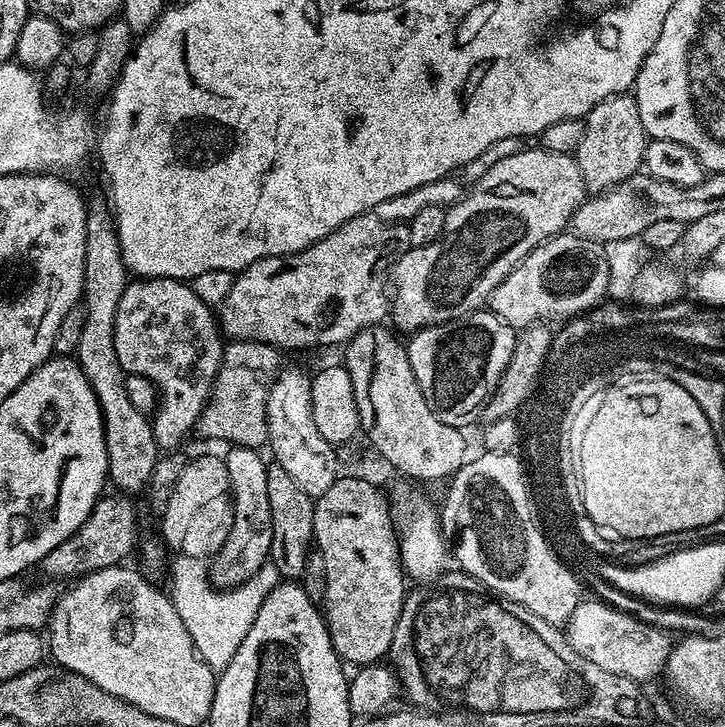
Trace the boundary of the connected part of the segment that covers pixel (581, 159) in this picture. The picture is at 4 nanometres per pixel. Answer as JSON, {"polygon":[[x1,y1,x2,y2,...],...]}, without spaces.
{"polygon":[[617,94,606,98,583,117,584,133,574,153,578,170,589,193,599,194,615,188,618,182,637,175,644,163,646,137,642,118,638,118,635,95]]}

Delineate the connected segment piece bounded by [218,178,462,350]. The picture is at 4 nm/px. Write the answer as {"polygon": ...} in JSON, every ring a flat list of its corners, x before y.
{"polygon":[[452,178,435,180,406,194,378,202,378,206,350,218,306,250,254,262,233,279,230,294,219,305,218,323,223,335,232,340,257,340,281,350,328,348,331,344,347,345,363,328,383,325,390,312,390,296,384,293,384,284,386,288,386,277,391,273,392,266,410,247,410,226,414,214,418,214,422,206,444,208,455,204,462,195,462,188,454,181]]}

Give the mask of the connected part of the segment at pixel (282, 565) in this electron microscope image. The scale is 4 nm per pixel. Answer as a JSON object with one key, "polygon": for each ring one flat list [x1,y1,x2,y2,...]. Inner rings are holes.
{"polygon":[[275,462,268,464,266,490,270,494,270,518,272,519,271,567,277,568,281,577,296,582,303,577,306,558,314,546,314,500,295,484,294,478]]}

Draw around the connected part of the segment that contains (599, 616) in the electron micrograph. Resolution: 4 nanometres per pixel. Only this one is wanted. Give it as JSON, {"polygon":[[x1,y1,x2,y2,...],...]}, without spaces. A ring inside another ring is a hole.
{"polygon":[[595,598,581,599,574,614,570,614,566,635,574,650,578,650,582,658,590,658,594,666,602,666,602,670,610,670,610,674,622,674,637,682,652,680,659,672,661,675,674,647,673,637,665,629,656,628,636,616,619,612]]}

